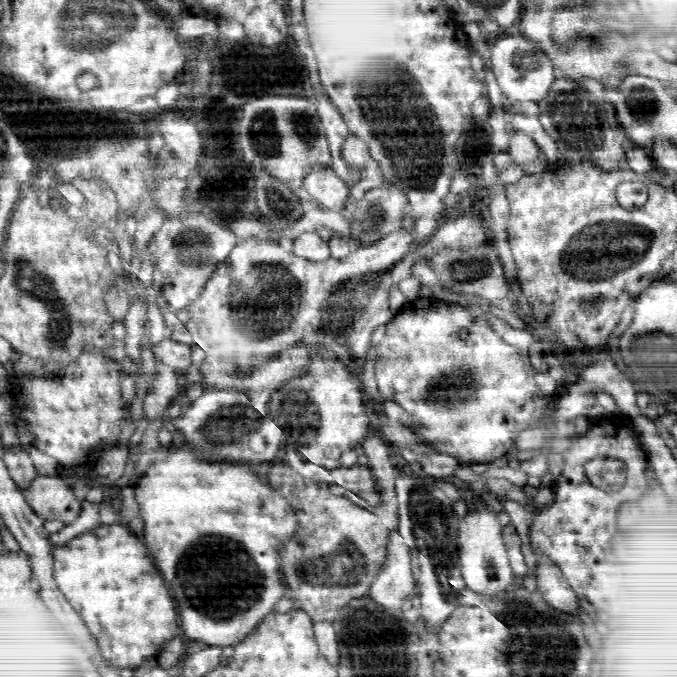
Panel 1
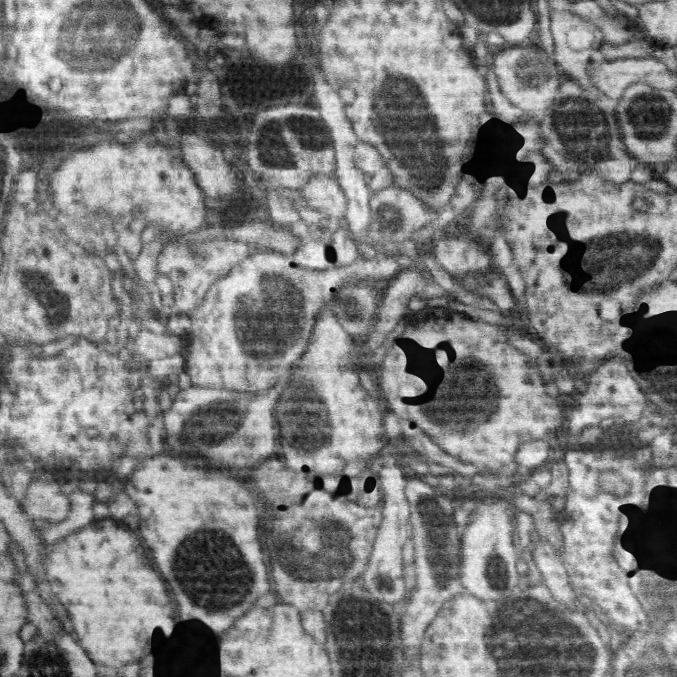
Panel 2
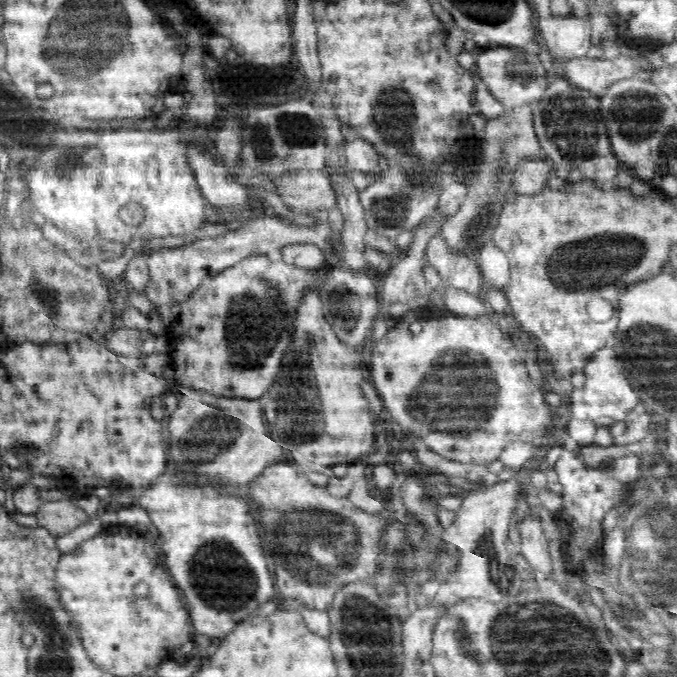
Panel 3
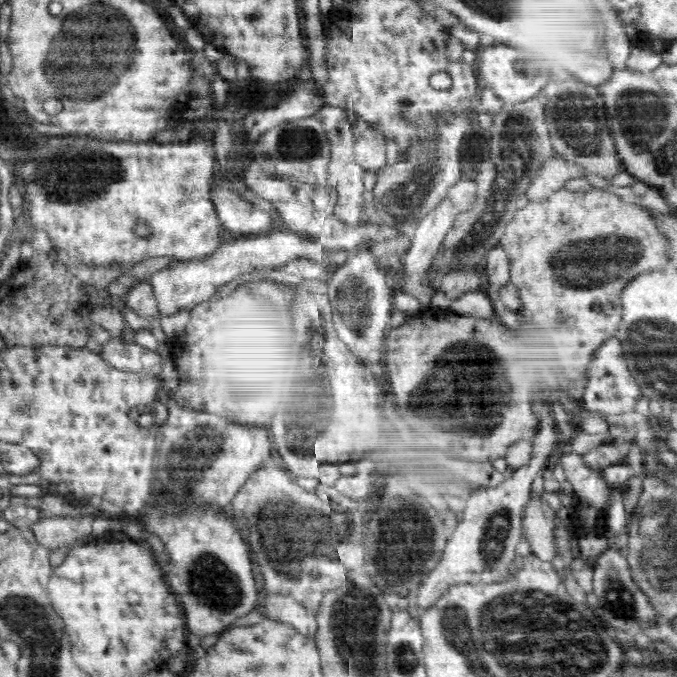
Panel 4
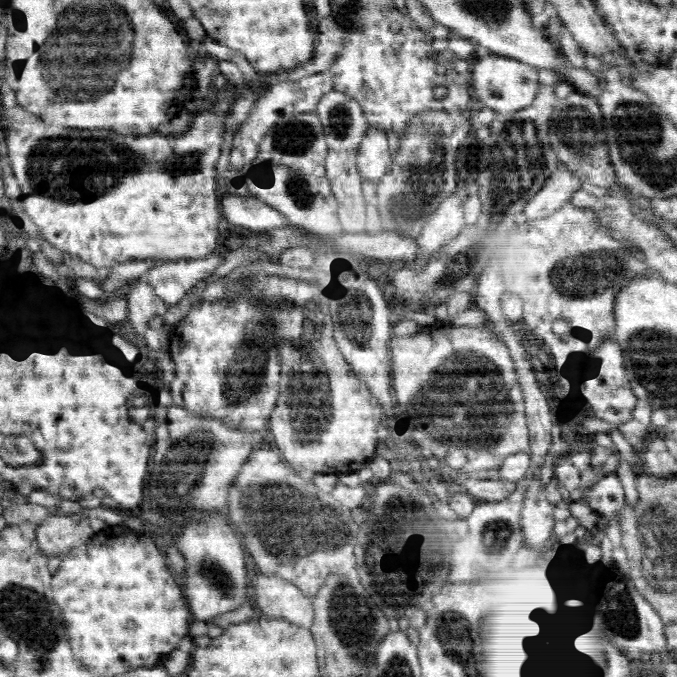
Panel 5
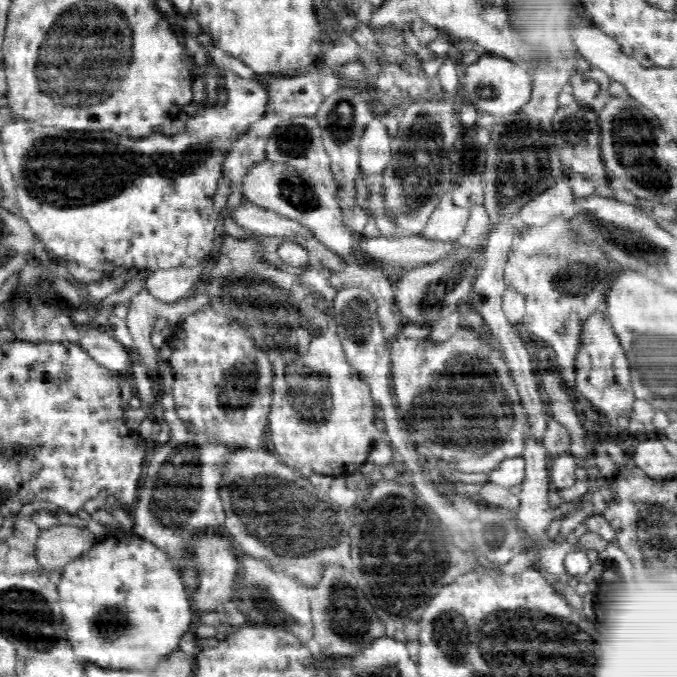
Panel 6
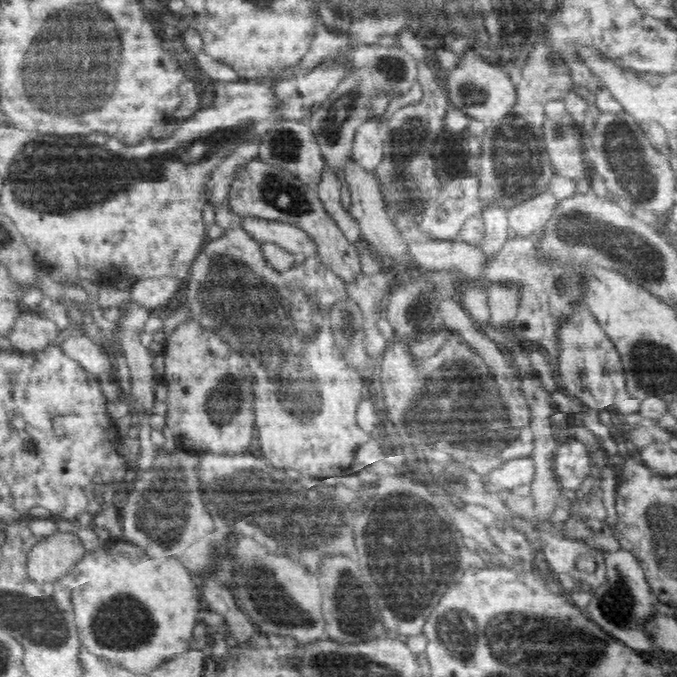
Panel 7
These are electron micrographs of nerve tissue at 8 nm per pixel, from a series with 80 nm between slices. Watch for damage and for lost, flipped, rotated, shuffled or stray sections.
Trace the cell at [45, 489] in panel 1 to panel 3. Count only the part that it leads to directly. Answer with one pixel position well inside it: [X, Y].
[61, 517]

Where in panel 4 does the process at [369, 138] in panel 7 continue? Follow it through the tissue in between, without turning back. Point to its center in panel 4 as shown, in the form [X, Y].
[370, 147]

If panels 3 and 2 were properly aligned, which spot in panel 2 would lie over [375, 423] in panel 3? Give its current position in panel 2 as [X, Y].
[383, 427]

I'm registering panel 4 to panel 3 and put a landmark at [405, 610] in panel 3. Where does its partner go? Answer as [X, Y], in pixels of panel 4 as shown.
[397, 597]

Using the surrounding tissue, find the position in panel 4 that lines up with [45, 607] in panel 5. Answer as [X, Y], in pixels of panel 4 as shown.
[45, 616]

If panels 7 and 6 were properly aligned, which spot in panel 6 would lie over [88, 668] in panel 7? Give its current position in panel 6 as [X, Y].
[79, 671]

